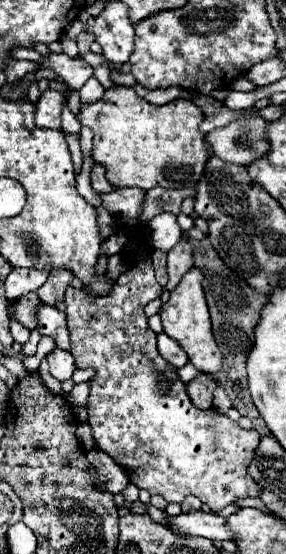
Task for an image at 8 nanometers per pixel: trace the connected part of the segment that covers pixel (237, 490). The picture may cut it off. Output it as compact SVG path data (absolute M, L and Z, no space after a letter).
M115 188L113 192L99 194L103 206L123 222L123 230L129 238L129 268L115 280L107 296L89 296L85 290L67 286L65 312L71 336L71 354L75 366L85 370L91 366L95 376L89 380L89 424L97 448L109 454L127 474L133 484L149 490L149 494L161 494L167 502L183 502L187 494L197 496L213 512L221 512L227 504L241 496L257 496L259 486L247 474L247 466L253 460L253 452L259 444L255 430L243 430L215 408L201 410L187 400L187 384L177 376L177 368L169 364L157 350L157 334L149 328L143 308L147 302L161 296L163 288L155 280L155 268L151 260L151 246L143 236L145 224L139 220L145 204L145 190L139 188Z

